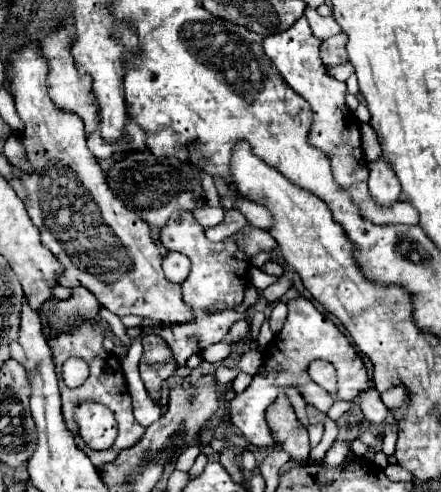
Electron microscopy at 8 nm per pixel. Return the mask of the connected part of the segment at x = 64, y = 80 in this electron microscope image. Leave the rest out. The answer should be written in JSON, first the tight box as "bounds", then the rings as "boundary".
{"bounds":[41,27,97,137],"boundary":[[[73,27],[57,29],[53,35],[49,35],[43,41],[43,49],[41,51],[43,51],[43,57],[51,65],[49,85],[51,85],[51,99],[55,101],[55,107],[61,109],[61,111],[77,113],[81,117],[81,121],[85,123],[85,137],[89,137],[97,129],[97,109],[93,107],[91,97],[89,97],[89,77],[81,77],[79,69],[77,69],[77,65],[73,61],[73,55],[71,55],[71,45],[73,45],[71,35],[73,33],[71,31],[73,31]]]}

